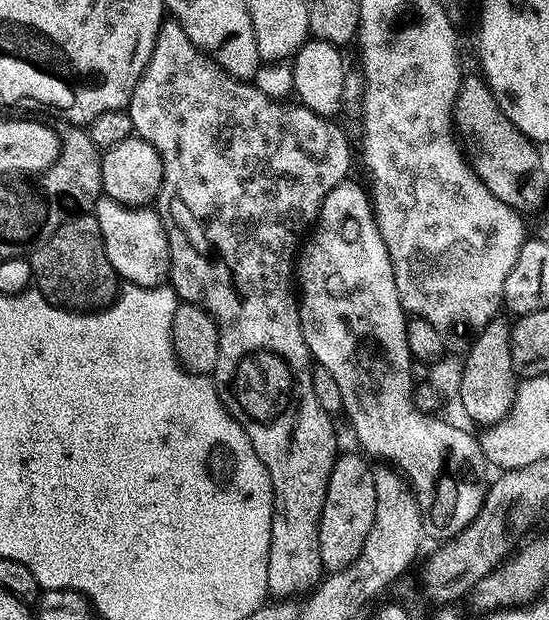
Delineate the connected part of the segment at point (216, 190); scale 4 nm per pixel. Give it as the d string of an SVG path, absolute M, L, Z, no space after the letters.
M164 20L159 25L159 35L153 48L153 56L137 84L133 88L131 101L125 107L126 113L131 115L131 129L138 137L145 139L157 152L163 161L163 183L159 189L157 199L157 213L161 224L165 228L167 237L167 251L169 252L169 285L183 302L191 302L208 310L219 325L219 355L213 371L215 391L219 394L223 407L231 414L231 418L249 436L249 444L253 444L253 452L265 464L271 477L273 488L273 516L271 517L271 539L269 540L269 572L267 573L267 589L276 599L290 599L292 596L304 595L310 591L324 577L325 571L321 560L319 547L319 525L321 512L325 508L325 492L329 488L329 476L335 467L335 459L341 447L335 439L335 426L332 415L321 408L317 395L313 393L313 359L309 348L305 344L305 336L301 332L299 319L299 300L297 286L293 281L293 263L297 258L297 251L301 246L300 236L306 235L315 225L319 217L319 209L329 196L329 192L337 184L348 181L351 170L351 142L347 134L331 122L330 117L315 114L308 106L295 100L280 100L265 96L250 81L235 78L225 68L217 65L208 54L198 50L185 36L185 28L174 20Z

